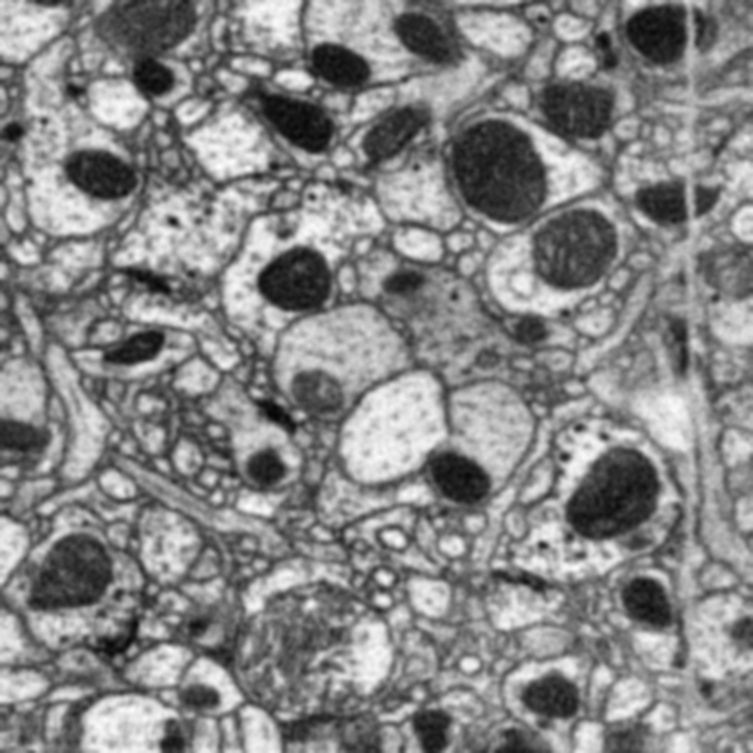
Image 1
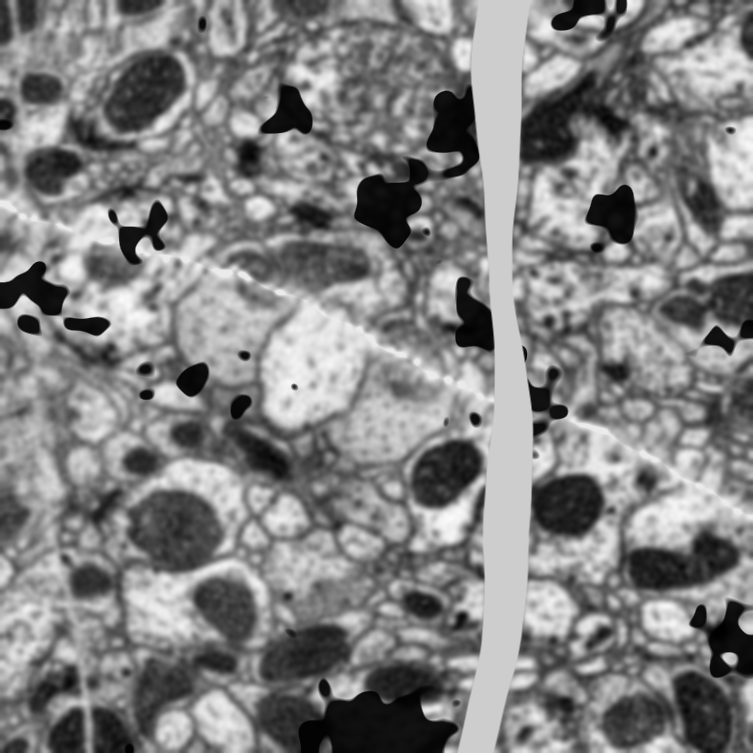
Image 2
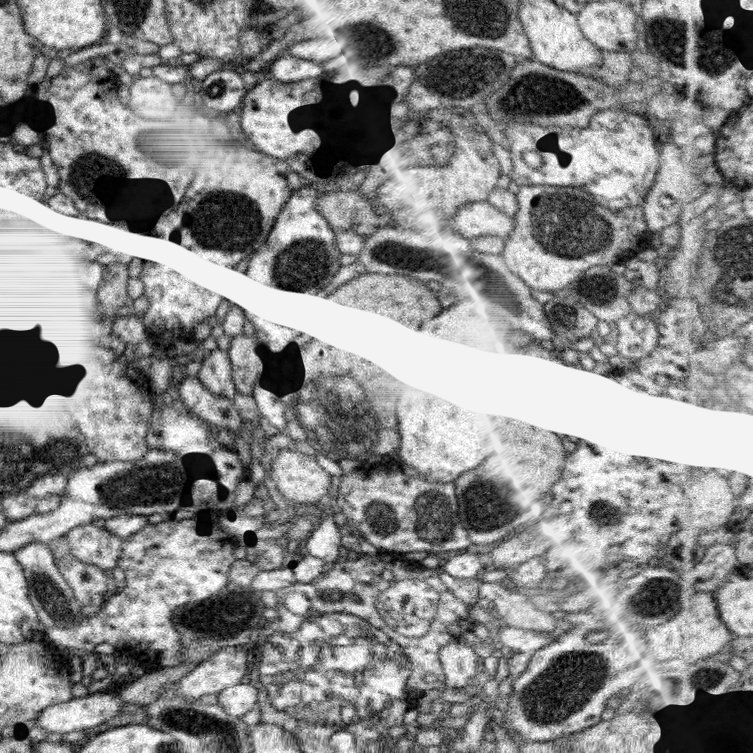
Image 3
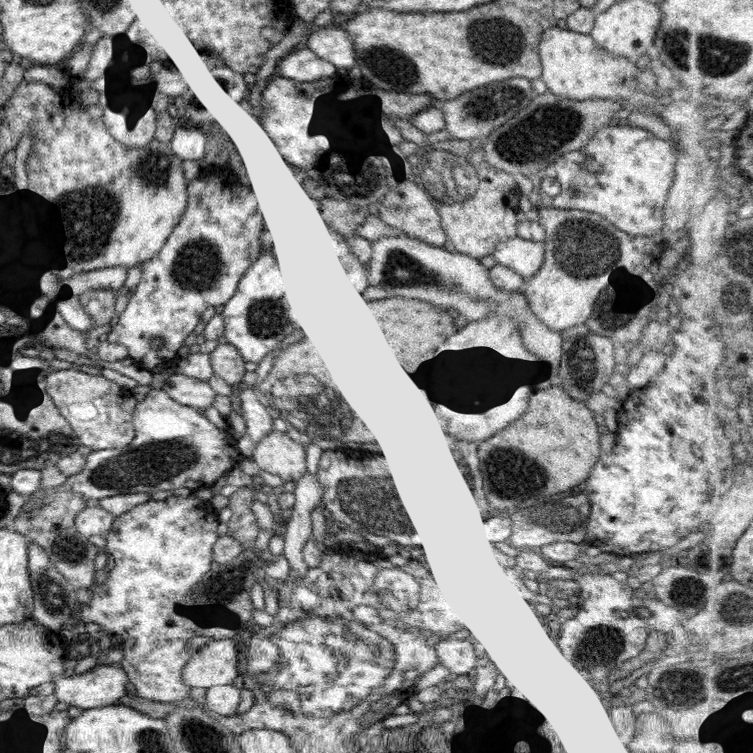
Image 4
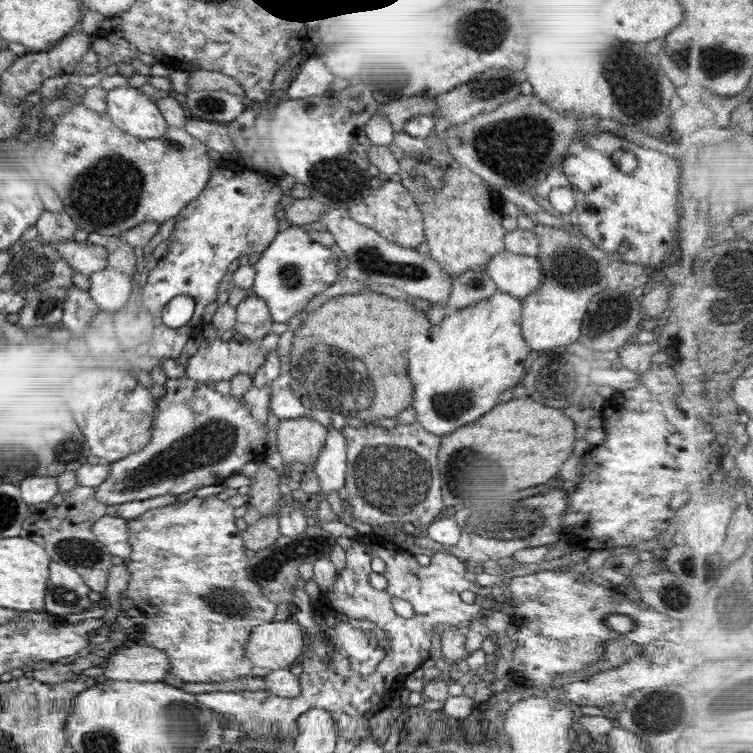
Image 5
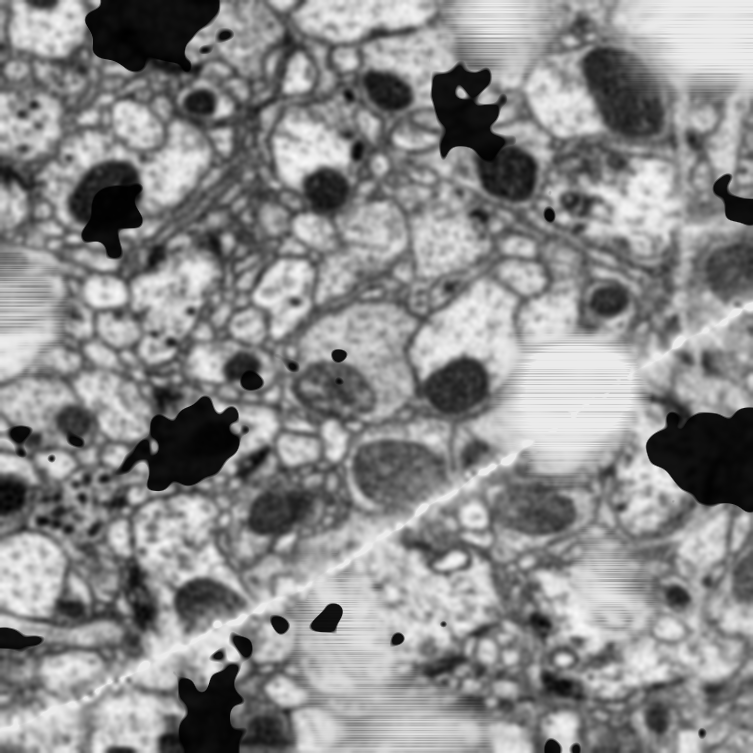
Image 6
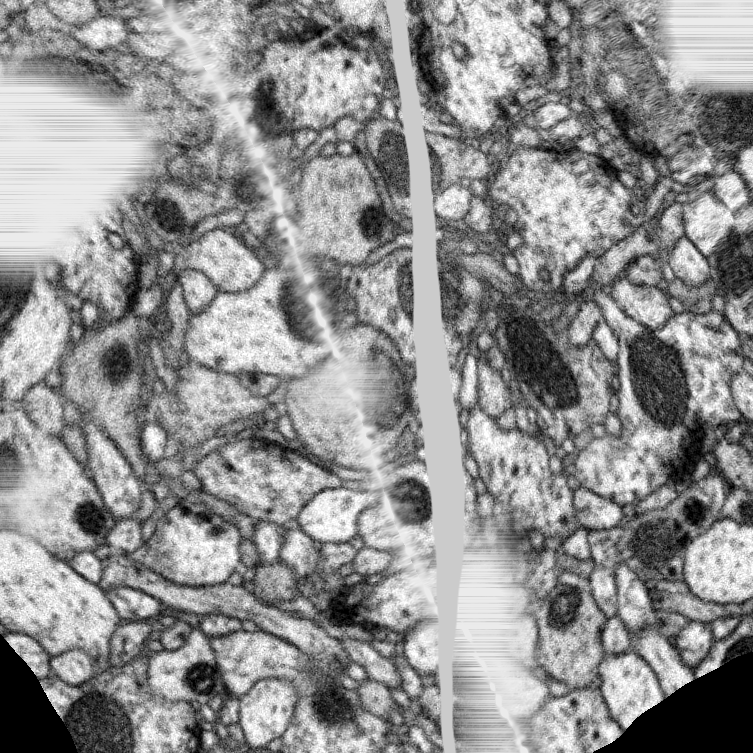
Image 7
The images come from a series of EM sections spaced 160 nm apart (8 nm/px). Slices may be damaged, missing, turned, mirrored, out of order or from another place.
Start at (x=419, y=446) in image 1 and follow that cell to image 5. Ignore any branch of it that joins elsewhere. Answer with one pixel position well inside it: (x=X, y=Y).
(x=461, y=369)

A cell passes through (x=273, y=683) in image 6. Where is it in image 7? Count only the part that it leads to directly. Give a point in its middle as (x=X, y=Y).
(x=690, y=264)

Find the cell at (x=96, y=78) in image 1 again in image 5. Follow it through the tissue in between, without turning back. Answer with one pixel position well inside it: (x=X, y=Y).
(x=133, y=113)

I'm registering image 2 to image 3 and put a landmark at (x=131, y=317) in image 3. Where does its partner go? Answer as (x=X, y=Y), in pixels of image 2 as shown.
(x=632, y=424)

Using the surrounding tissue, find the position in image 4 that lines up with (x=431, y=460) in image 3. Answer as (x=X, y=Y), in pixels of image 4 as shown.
(x=451, y=429)

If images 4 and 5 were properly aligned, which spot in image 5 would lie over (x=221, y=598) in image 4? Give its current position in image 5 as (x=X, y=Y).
(x=257, y=586)

